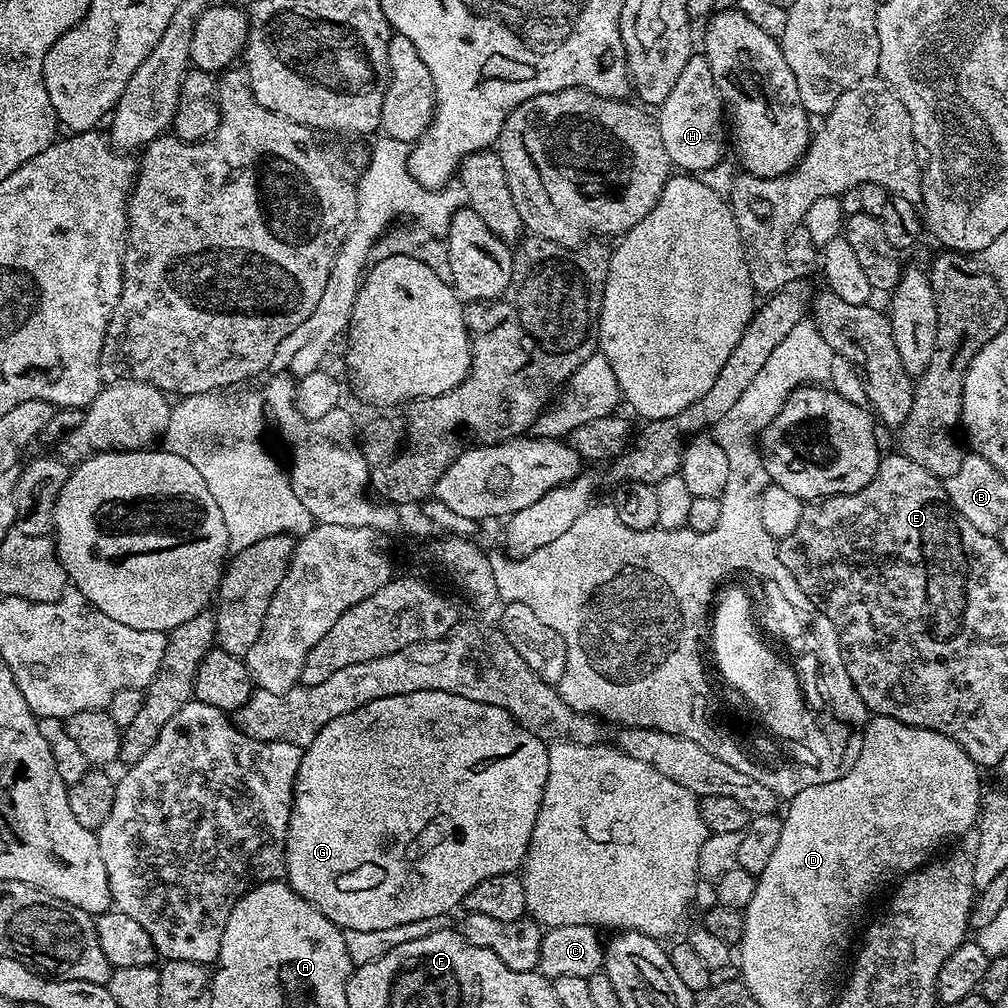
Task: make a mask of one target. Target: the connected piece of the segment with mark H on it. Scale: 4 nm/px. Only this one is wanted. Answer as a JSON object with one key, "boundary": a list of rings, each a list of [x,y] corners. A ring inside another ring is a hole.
{"boundary":[[[693,54],[686,62],[686,67],[682,69],[682,74],[678,74],[678,82],[670,89],[670,94],[666,94],[666,102],[658,105],[658,123],[662,134],[662,146],[666,146],[666,154],[670,162],[681,173],[684,174],[704,174],[711,168],[716,168],[720,164],[720,159],[724,156],[724,140],[726,144],[726,109],[724,99],[720,97],[718,86],[714,82],[714,73],[710,71],[710,62],[702,54]]]}

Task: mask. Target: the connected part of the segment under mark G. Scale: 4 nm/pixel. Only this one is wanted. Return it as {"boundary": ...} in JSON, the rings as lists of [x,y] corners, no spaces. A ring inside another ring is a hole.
{"boundary":[[[434,690],[378,698],[358,706],[358,710],[350,710],[350,714],[334,718],[334,722],[326,722],[318,730],[315,744],[303,749],[298,766],[286,842],[286,883],[342,930],[390,930],[390,926],[406,926],[406,922],[447,917],[447,912],[463,905],[466,894],[478,882],[486,882],[486,878],[498,874],[515,873],[523,865],[544,797],[548,750],[545,741],[530,734],[506,710],[486,702],[474,702],[474,698]]]}

